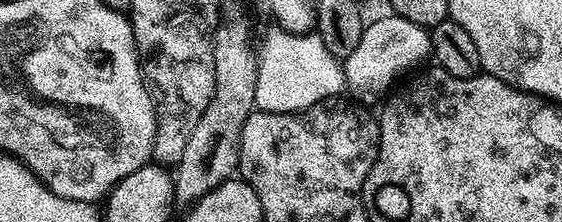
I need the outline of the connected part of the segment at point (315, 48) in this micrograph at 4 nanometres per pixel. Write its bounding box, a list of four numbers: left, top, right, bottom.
[255,27,344,113]

